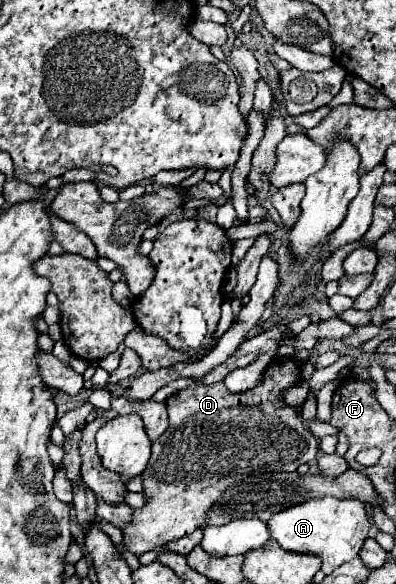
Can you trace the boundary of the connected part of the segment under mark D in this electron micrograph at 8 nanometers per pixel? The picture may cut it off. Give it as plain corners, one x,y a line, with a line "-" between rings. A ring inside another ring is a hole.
294,357
272,361
264,371
264,379
254,389
244,393
230,393
226,385
218,381
212,385
198,383
186,387
166,399
170,425
164,431
164,437
158,437
158,441
152,443
152,457
142,473
144,495
148,497
148,503
134,511
132,523
124,529
124,545
132,553
142,555
204,527
216,501
226,493
228,487
240,483
246,475
262,471
296,471
302,463
316,459
318,441
306,429
300,411
284,405
284,401
276,395
300,381
298,371
302,371
302,365
294,361

